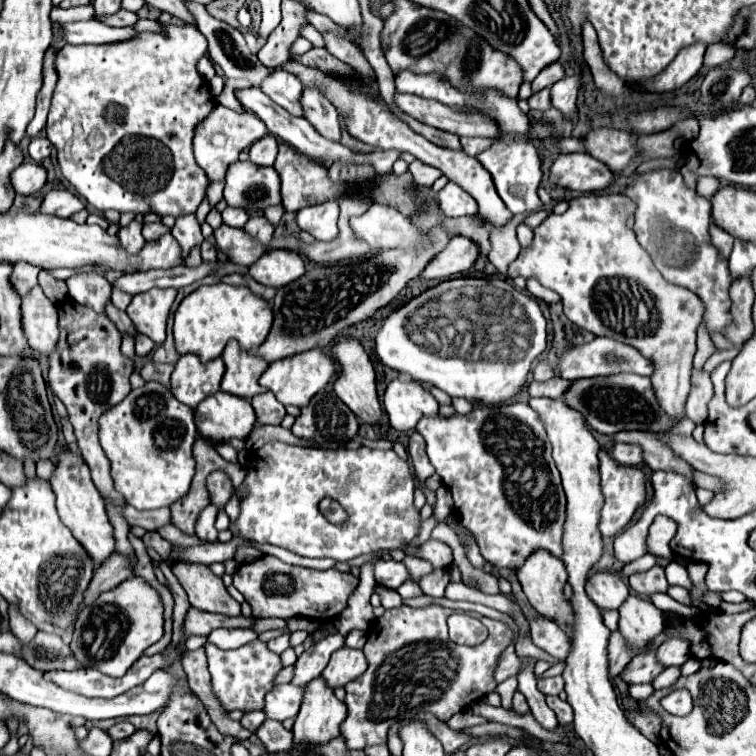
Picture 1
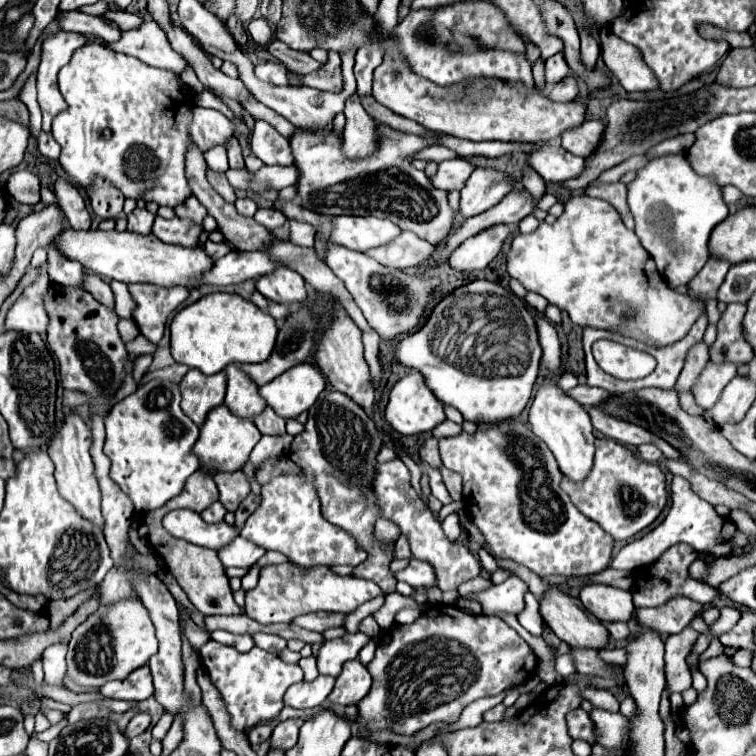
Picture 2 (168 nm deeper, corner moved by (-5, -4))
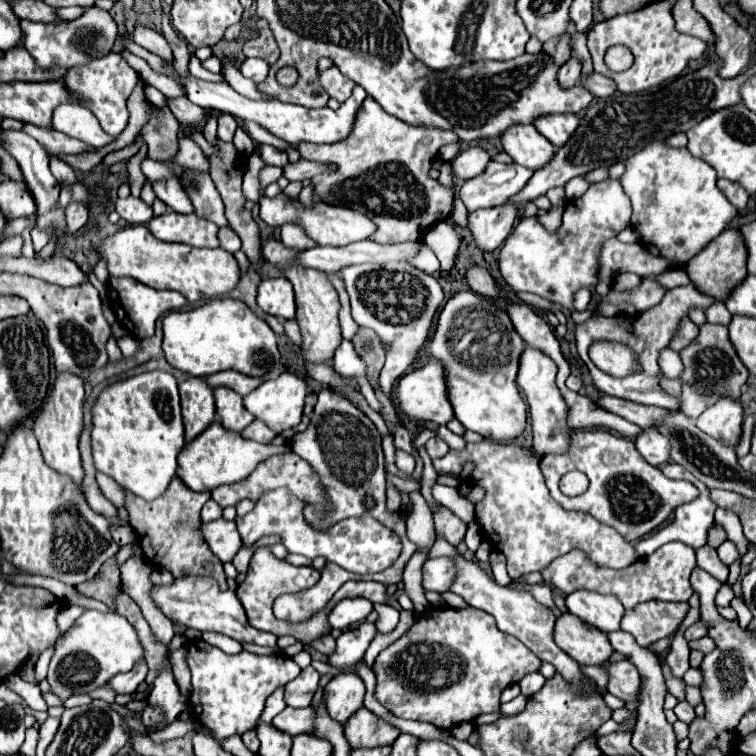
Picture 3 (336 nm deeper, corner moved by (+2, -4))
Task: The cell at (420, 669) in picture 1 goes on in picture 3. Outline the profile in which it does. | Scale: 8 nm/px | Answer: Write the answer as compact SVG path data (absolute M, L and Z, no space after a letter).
M468 606L462 610L428 610L402 638L398 638L394 644L378 654L372 670L378 680L376 698L392 714L406 716L410 720L430 722L436 728L450 730L460 722L476 720L480 714L498 712L502 690L510 684L520 682L526 674L536 672L540 666L542 660L532 654L518 638L508 636L496 628L494 616Z

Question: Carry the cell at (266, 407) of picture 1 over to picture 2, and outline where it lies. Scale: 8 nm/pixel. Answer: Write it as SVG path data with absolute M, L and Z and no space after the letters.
M267 406L259 416L255 416L253 422L261 434L285 434L285 420L279 414L275 414L271 406Z

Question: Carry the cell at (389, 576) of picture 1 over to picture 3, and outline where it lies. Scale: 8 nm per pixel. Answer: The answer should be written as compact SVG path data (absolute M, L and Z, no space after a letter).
M430 558L426 560L422 568L424 590L434 592L446 592L452 586L452 580L456 580L456 564L452 564L450 558Z

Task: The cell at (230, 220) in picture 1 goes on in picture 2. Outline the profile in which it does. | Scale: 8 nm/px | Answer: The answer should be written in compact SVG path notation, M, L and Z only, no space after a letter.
M239 198L235 202L235 208L241 216L247 216L247 218L253 218L253 214L257 212L257 204L251 198Z

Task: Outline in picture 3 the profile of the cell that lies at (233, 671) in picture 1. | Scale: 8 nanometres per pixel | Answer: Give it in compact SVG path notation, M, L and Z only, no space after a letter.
M188 640L186 664L192 674L190 708L194 718L206 726L216 740L230 736L242 736L256 728L256 722L264 710L266 698L278 688L288 684L300 674L300 666L284 652L272 656L258 656L242 650L236 656L224 654L220 648L210 646L204 640Z

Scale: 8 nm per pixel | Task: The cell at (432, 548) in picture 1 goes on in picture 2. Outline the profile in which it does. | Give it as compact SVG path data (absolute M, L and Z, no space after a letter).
M449 514L449 516L441 522L441 528L443 528L443 532L445 532L445 536L447 536L449 542L455 542L455 540L461 536L461 526L459 526L457 514Z

